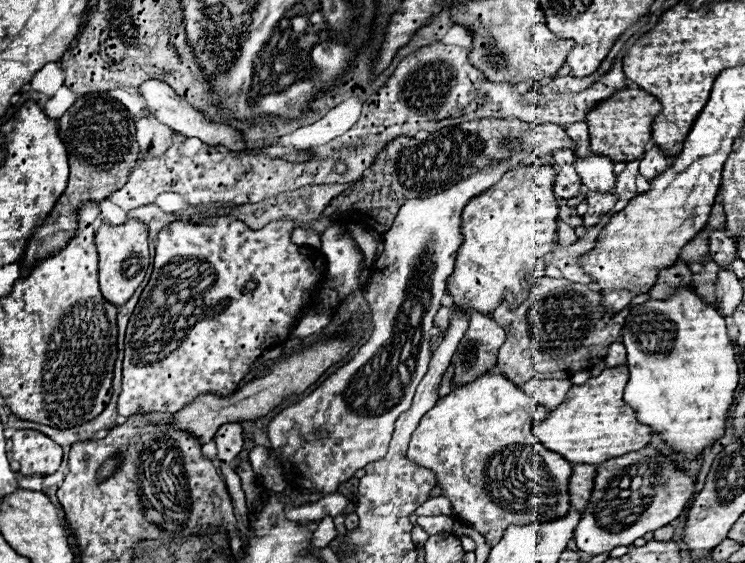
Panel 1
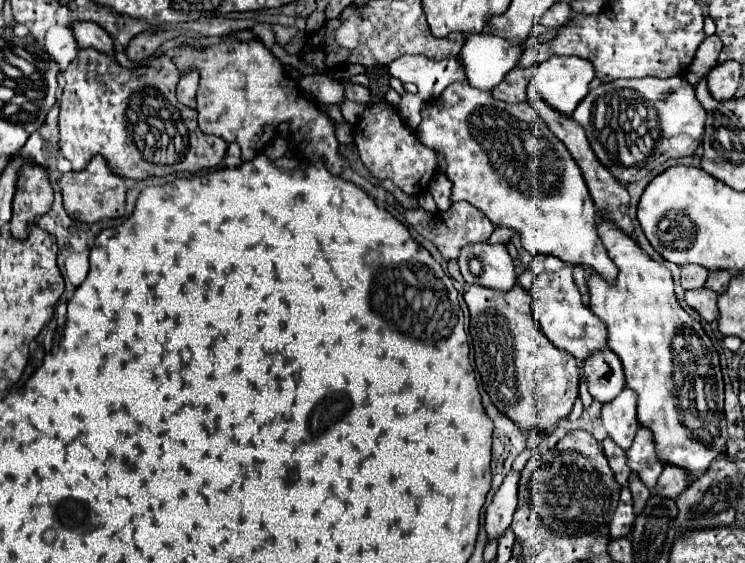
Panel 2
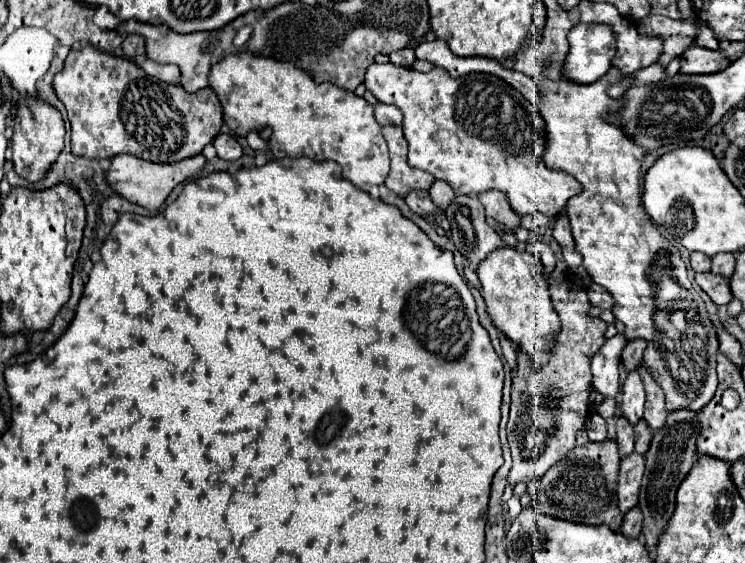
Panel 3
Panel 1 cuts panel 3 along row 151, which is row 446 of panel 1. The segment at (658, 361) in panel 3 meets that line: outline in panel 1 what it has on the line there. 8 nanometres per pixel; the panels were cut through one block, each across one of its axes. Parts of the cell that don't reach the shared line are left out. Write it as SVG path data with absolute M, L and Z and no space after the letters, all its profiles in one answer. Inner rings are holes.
M626 364L602 370L602 374L592 376L586 384L572 386L566 400L552 410L546 418L533 426L538 440L552 452L558 452L572 464L602 464L608 458L622 456L626 452L636 452L644 448L652 438L652 428L636 420L636 412L624 404L622 394L628 382Z

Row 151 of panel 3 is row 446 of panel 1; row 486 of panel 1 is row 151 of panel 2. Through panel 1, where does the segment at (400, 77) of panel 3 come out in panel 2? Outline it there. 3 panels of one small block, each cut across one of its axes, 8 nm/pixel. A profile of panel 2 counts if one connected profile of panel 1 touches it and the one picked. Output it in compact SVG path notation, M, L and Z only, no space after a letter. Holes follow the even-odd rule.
M466 82L450 84L442 96L424 102L418 140L446 156L446 176L454 184L452 202L466 200L484 212L494 226L516 230L522 236L522 246L532 256L556 256L566 264L586 266L600 274L608 284L614 284L618 268L610 260L598 236L598 214L582 172L566 146L548 130L546 122L538 116L528 100L506 104L494 100L490 92L476 90Z

